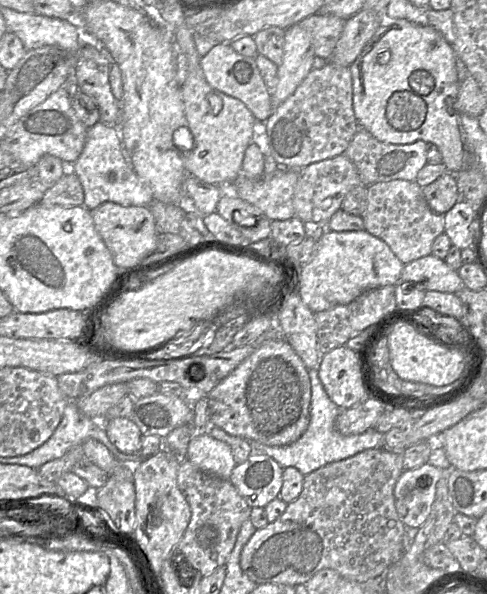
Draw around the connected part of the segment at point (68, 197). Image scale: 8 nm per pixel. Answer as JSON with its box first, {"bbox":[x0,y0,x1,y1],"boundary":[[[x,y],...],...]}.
{"bbox":[39,169,84,207],"boundary":[[[67,169],[67,172],[46,190],[39,204],[42,206],[75,207],[84,203],[84,192],[77,175]]]}

